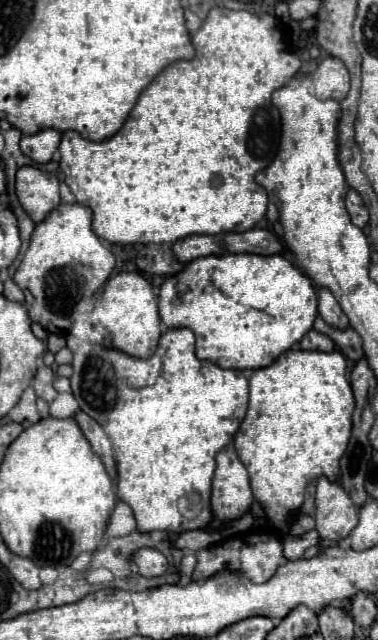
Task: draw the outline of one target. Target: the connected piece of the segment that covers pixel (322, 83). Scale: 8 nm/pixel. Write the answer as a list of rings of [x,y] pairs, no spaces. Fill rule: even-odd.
[[[325,57],[313,73],[313,93],[319,99],[343,101],[349,93],[349,71],[339,57]]]

